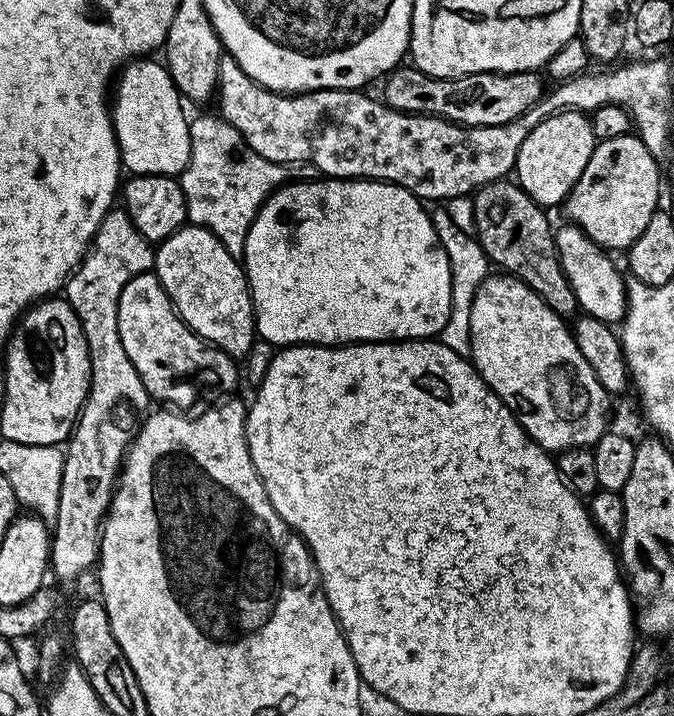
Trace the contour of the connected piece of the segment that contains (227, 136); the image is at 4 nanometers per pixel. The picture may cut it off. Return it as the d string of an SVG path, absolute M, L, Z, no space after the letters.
M213 114L213 116L200 116L197 118L197 120L193 119L189 126L189 136L190 136L190 142L192 145L190 146L190 156L189 156L189 164L185 166L184 171L180 173L178 179L180 181L180 185L182 186L182 190L184 193L186 193L188 198L188 220L191 221L193 225L200 226L203 225L205 222L212 222L208 220L220 220L224 216L224 212L220 208L215 208L212 204L204 204L204 200L208 200L212 196L212 192L228 192L224 196L224 200L228 204L232 204L236 200L236 196L232 192L240 192L240 228L232 228L229 230L228 233L223 233L222 239L224 244L232 251L233 256L240 258L244 255L244 234L245 232L248 232L250 230L250 226L254 222L254 218L256 217L256 212L259 210L261 204L264 203L265 200L268 199L270 193L275 189L277 186L283 186L287 183L289 183L290 176L288 176L288 172L292 172L291 179L296 182L303 181L305 178L311 177L313 175L314 169L312 165L310 164L294 164L291 165L291 168L289 168L289 165L287 164L275 164L274 162L270 162L266 158L262 158L262 154L258 154L254 150L250 150L250 146L245 142L245 140L242 138L242 134L238 134L238 130L234 130L234 126L230 126L227 124L225 120L223 120L219 115Z

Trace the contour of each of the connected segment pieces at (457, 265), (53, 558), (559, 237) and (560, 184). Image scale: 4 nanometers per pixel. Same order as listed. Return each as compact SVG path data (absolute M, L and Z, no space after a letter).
M436 206L431 209L432 225L440 239L440 245L446 250L446 258L450 262L450 278L452 279L452 313L441 330L438 339L450 350L454 350L460 356L467 357L472 350L470 338L470 306L478 286L490 275L490 261L488 255L480 249L480 241L475 235L463 232L452 221L452 216L447 212L447 207Z
M114 206L102 218L83 260L66 281L66 299L74 310L88 343L92 381L88 383L88 396L84 399L84 407L80 410L76 427L73 428L66 444L62 490L58 494L58 516L50 530L50 568L60 580L75 581L80 573L89 571L97 563L100 554L100 534L108 509L112 506L116 481L144 418L150 412L150 397L146 386L134 362L130 362L130 354L126 354L126 349L122 347L122 337L118 334L118 298L122 298L122 290L126 282L130 282L130 278L153 271L153 268L153 245L138 230L131 214L125 212L123 207Z
M575 227L555 229L556 253L562 270L568 279L568 285L574 290L579 311L586 316L593 316L602 322L616 326L624 320L628 310L628 290L626 276L616 269L609 253L589 240L583 232Z
M571 110L555 112L526 134L526 142L522 142L522 150L518 150L515 179L534 203L563 205L582 170L586 170L586 162L590 162L597 143L592 121L585 113Z

